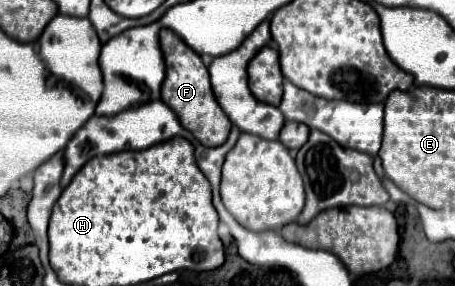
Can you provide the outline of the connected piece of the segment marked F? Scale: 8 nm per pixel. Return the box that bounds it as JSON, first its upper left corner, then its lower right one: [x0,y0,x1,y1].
[161,29,231,147]

